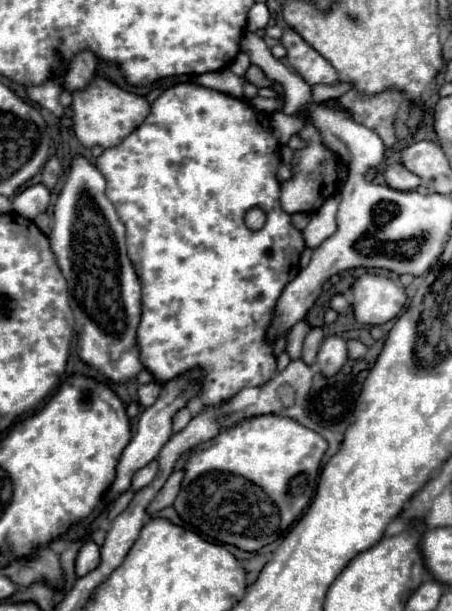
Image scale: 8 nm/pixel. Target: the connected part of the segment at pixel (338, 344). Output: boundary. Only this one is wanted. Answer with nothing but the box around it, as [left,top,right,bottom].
[317,337,347,377]

